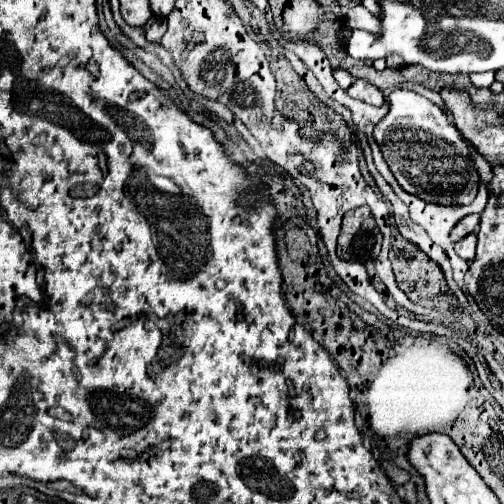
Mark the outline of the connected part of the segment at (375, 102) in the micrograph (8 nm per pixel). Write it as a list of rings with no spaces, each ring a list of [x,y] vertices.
[[[354,80],[354,84],[348,88],[348,94],[352,98],[362,100],[362,102],[372,104],[372,106],[382,106],[384,104],[384,94],[376,86],[368,84],[366,80]]]

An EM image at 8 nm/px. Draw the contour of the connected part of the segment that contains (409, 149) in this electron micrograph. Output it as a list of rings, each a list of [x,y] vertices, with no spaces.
[[[394,90],[390,94],[390,112],[374,128],[374,138],[390,172],[408,194],[444,206],[468,206],[476,198],[480,178],[468,144],[448,120],[448,114],[428,98],[410,90]]]

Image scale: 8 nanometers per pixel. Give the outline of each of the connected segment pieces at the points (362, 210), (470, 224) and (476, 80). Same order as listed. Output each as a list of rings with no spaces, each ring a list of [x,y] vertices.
[[[368,206],[348,210],[342,218],[342,232],[338,236],[338,256],[366,264],[376,260],[382,246],[382,232]]]
[[[472,214],[472,216],[466,216],[454,230],[452,230],[452,240],[454,242],[458,242],[460,238],[464,238],[464,236],[468,236],[470,232],[474,232],[474,228],[476,228],[476,224],[478,224],[478,220],[480,220],[480,216],[478,214]]]
[[[487,71],[470,75],[471,83],[478,88],[489,88],[495,81],[495,72]]]

